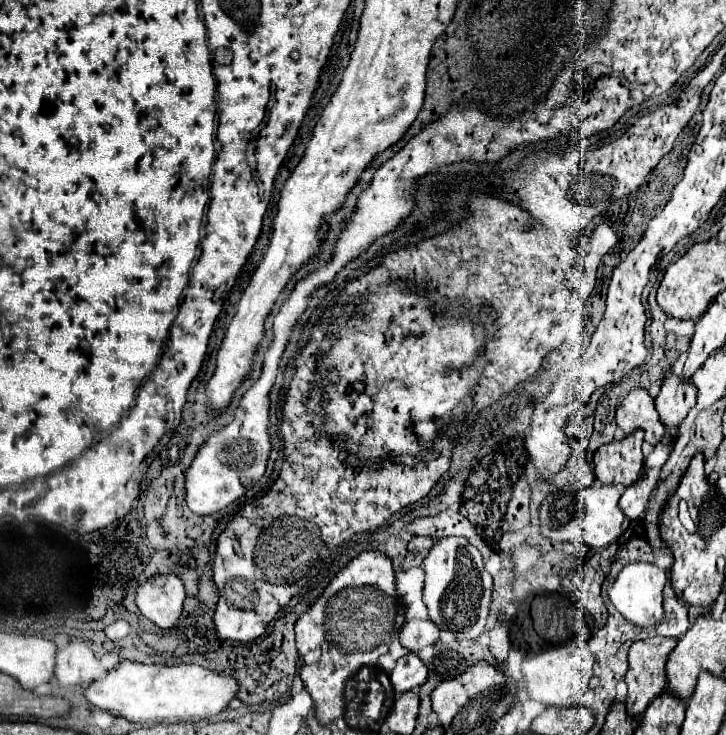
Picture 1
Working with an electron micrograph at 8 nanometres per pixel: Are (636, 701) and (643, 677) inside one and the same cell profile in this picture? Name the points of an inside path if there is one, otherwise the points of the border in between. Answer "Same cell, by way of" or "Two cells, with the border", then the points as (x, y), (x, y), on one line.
Same cell, by way of (641, 691)

